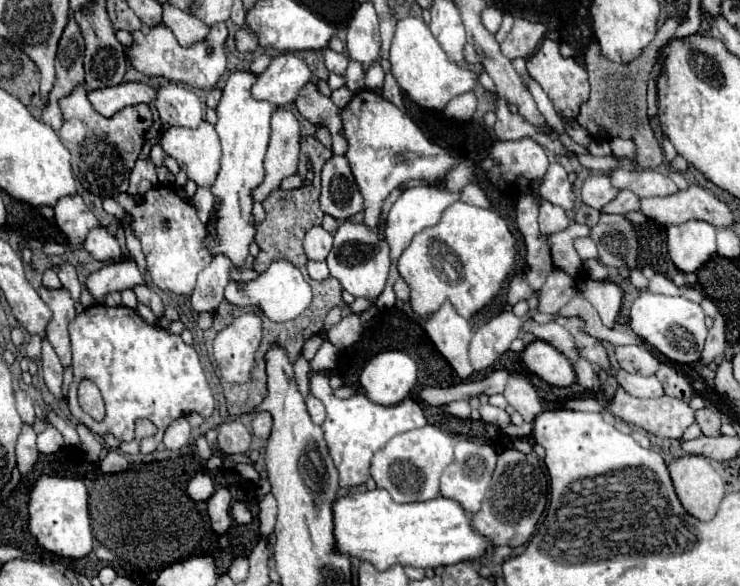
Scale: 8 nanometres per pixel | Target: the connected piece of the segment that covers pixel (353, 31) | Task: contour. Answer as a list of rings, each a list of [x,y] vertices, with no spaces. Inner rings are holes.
[[[362,3],[348,24],[346,50],[352,61],[358,61],[366,71],[380,53],[378,17],[372,3]]]

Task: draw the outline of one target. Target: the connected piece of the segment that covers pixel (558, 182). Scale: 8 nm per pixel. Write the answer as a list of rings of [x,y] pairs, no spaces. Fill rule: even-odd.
[[[550,163],[546,175],[538,183],[538,191],[544,199],[554,205],[560,205],[566,211],[574,209],[574,193],[568,181],[568,173],[560,163]]]

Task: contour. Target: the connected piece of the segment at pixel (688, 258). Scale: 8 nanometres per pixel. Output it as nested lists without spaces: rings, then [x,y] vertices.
[[[686,221],[686,225],[674,225],[666,233],[668,233],[668,255],[672,263],[684,273],[698,271],[716,253],[716,227],[706,221]]]

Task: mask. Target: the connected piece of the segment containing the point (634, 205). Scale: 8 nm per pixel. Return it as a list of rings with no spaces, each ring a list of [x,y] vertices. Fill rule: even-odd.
[[[624,189],[608,205],[604,205],[600,209],[600,213],[620,213],[620,215],[624,215],[624,213],[630,213],[630,211],[638,211],[638,201],[640,199],[634,193]]]

